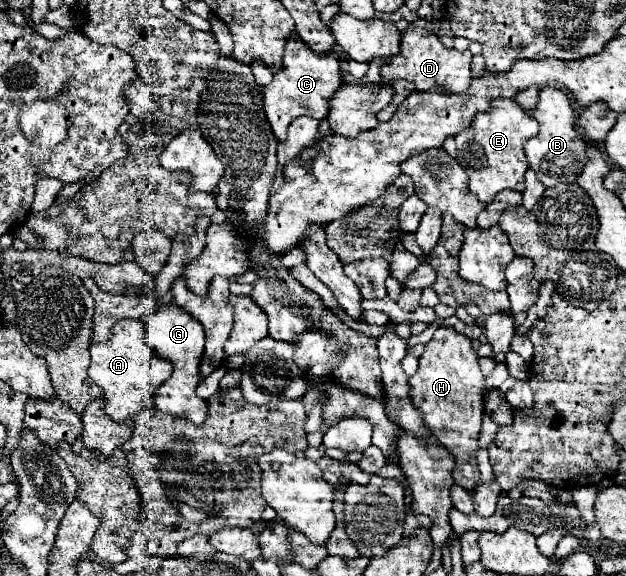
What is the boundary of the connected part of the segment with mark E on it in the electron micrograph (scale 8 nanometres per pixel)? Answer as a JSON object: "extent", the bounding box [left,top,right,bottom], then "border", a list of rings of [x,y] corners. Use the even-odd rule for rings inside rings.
{"extent":[456,99,538,203],"border":[[[496,99],[490,101],[490,105],[492,107],[488,111],[476,113],[466,131],[456,135],[456,161],[470,179],[470,191],[476,193],[476,197],[484,203],[492,203],[496,193],[504,189],[524,189],[524,173],[528,169],[524,143],[538,133],[538,123],[526,111],[522,111],[514,99]]]}

